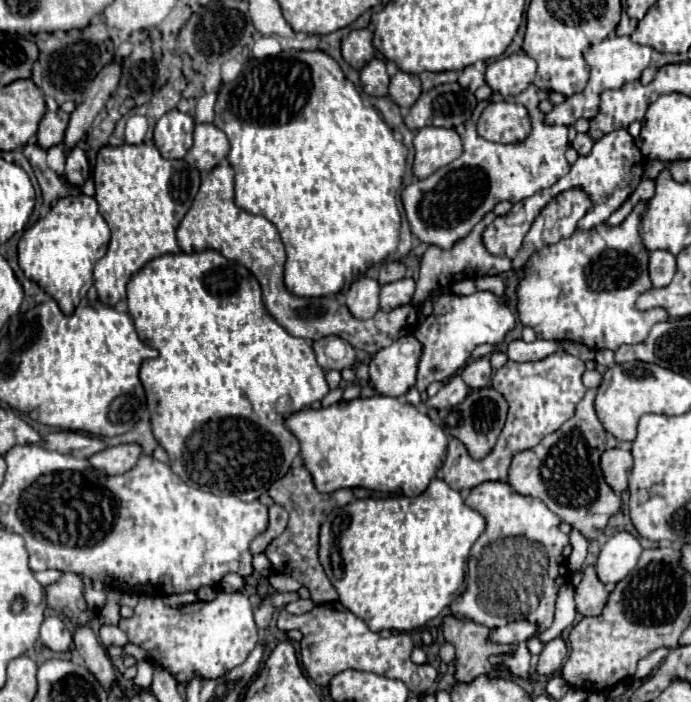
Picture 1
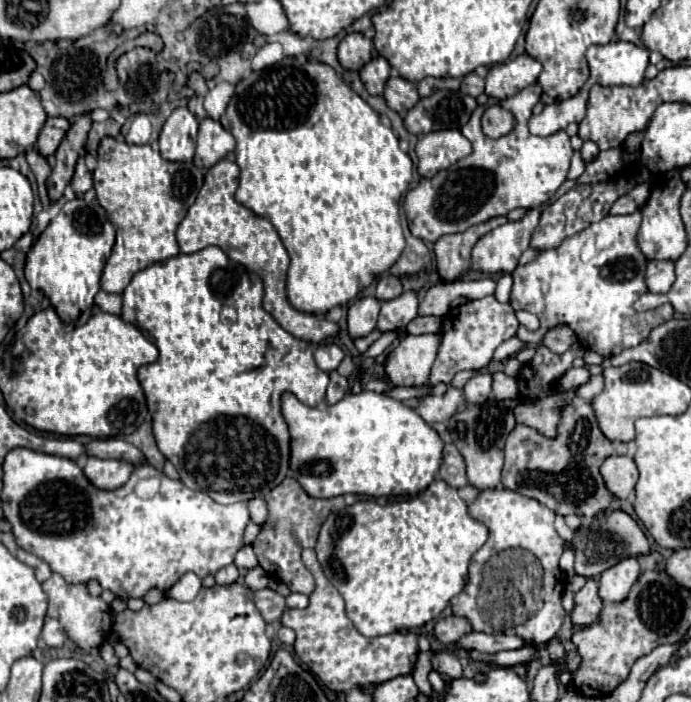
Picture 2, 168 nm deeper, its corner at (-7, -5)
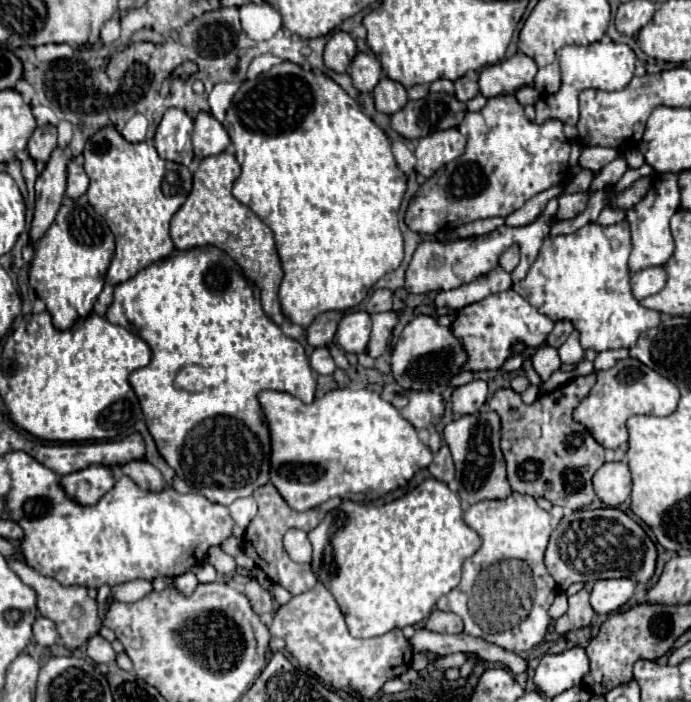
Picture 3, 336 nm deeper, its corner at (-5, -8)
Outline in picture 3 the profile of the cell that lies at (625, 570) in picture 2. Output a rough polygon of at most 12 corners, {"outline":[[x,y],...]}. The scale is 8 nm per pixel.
{"outline":[[631,578],[599,580],[591,592],[597,614],[611,614],[633,596]]}

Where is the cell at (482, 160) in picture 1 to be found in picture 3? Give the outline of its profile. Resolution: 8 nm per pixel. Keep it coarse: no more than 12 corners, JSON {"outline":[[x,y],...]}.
{"outline":[[513,94],[467,112],[465,154],[411,198],[437,234],[567,180],[563,124]]}

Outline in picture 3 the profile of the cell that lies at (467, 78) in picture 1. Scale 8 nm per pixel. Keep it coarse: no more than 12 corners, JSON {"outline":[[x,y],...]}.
{"outline":[[467,76],[455,80],[455,96],[467,102],[479,84]]}

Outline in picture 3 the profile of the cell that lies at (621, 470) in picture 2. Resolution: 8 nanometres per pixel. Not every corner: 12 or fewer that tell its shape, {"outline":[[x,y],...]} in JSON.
{"outline":[[605,462],[593,476],[603,504],[623,504],[631,494],[627,462]]}

